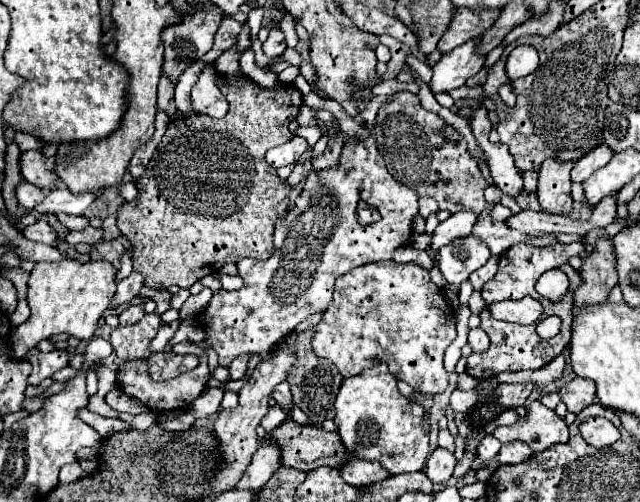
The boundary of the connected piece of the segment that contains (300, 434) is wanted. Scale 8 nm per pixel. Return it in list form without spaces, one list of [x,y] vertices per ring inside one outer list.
[[[282,422],[280,428],[268,432],[264,436],[266,442],[274,442],[276,446],[280,446],[280,462],[282,466],[292,466],[298,470],[314,470],[318,466],[332,466],[332,468],[340,468],[344,462],[350,460],[350,456],[346,454],[346,448],[340,440],[340,436],[336,432],[324,432],[320,426],[298,426],[296,422]]]

